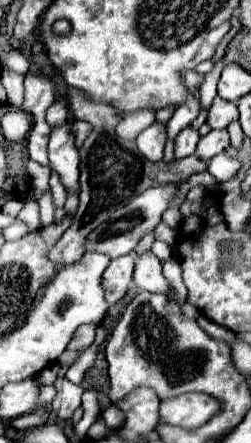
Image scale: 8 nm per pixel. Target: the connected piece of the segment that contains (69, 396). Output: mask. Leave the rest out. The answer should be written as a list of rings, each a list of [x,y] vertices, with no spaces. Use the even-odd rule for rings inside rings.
[[[64,380],[64,382],[62,382],[60,392],[58,392],[58,396],[60,396],[58,418],[60,418],[60,420],[70,420],[70,418],[72,418],[74,410],[80,406],[82,392],[84,392],[84,390],[82,390],[82,386],[76,386],[76,384],[68,382],[68,380]]]

